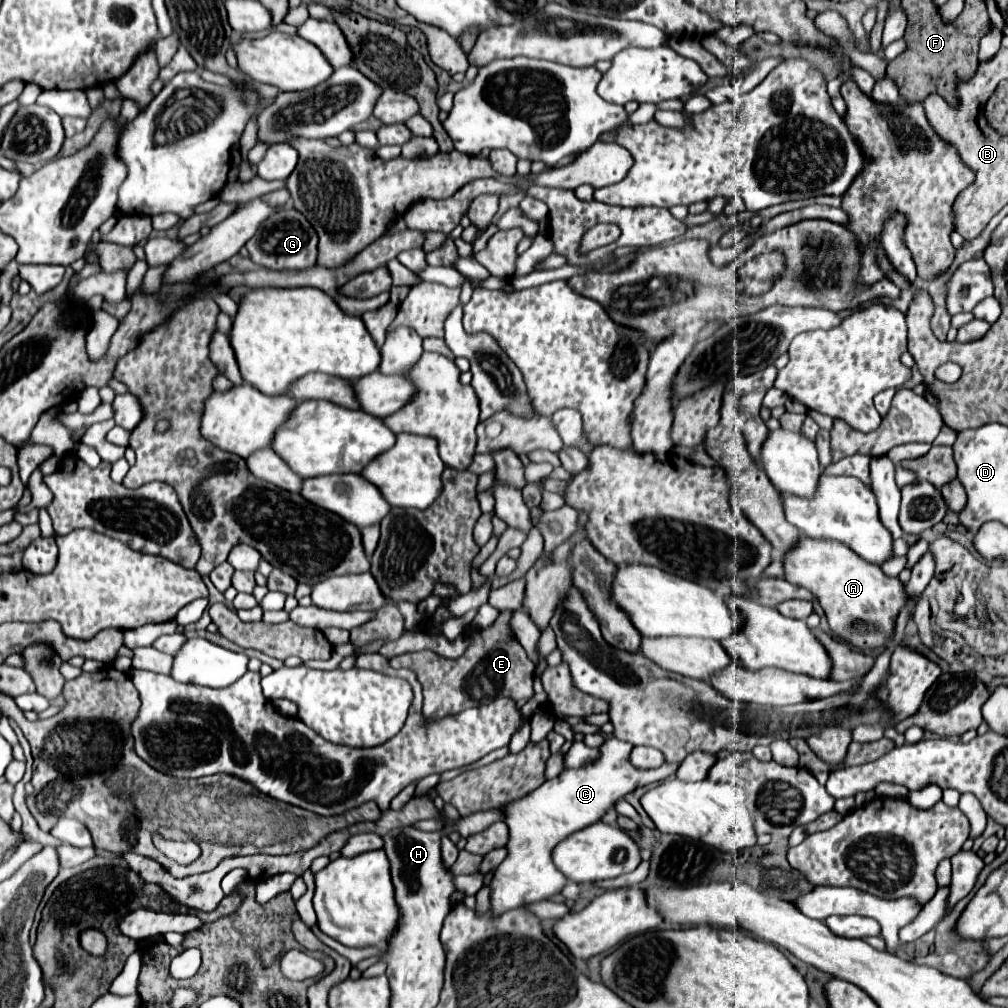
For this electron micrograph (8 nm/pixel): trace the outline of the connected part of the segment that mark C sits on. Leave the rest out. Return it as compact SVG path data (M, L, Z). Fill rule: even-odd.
M607 739L601 747L601 761L593 761L585 769L563 771L555 779L545 781L533 793L509 803L505 807L505 823L509 825L509 855L495 869L491 881L491 909L493 913L503 913L521 905L549 901L553 895L561 893L567 885L567 877L553 865L553 849L557 843L569 835L593 825L599 817L611 809L617 799L625 797L641 785L663 781L671 777L679 765L661 765L657 769L633 769L629 765L629 753L633 745Z

